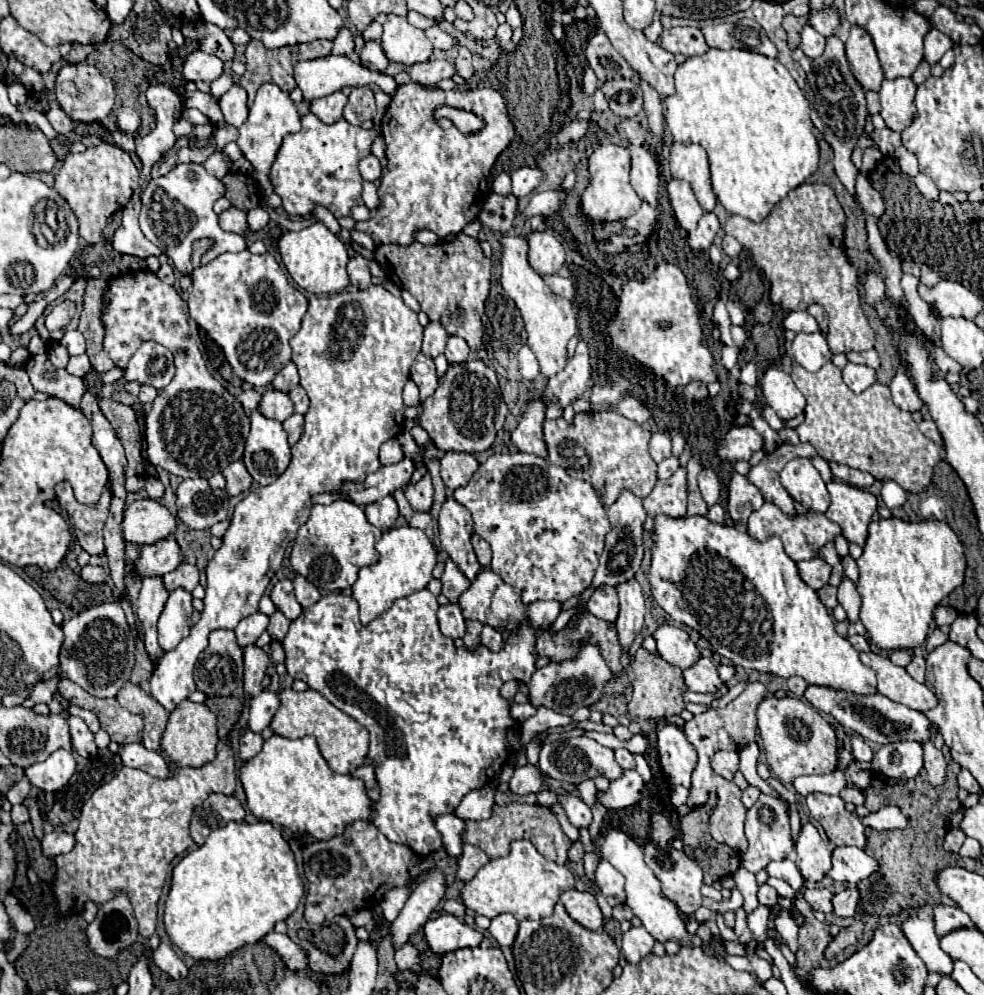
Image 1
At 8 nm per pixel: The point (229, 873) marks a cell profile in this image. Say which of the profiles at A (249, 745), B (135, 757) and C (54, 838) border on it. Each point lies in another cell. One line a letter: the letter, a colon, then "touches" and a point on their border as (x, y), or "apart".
A: apart
B: apart
C: apart

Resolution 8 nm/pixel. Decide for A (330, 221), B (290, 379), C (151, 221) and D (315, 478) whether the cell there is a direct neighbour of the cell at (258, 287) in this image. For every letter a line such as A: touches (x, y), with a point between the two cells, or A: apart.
A: apart
B: touches (278, 372)
C: touches (231, 251)
D: touches (298, 330)

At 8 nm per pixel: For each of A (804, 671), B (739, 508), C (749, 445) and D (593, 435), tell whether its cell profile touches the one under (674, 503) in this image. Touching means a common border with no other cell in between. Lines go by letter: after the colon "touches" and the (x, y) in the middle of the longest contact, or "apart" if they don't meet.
A: touches (665, 514)
B: apart
C: apart
D: touches (651, 491)

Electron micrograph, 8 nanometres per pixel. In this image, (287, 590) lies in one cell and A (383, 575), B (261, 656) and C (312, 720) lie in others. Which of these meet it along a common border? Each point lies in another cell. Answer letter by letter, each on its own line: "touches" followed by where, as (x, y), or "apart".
A: apart
B: apart
C: apart

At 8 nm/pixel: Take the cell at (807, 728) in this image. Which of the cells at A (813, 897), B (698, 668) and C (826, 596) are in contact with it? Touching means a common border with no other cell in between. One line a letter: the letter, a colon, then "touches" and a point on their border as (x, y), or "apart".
A: apart
B: apart
C: apart

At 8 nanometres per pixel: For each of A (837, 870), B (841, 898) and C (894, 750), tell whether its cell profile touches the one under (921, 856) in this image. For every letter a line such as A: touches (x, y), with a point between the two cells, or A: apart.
A: touches (875, 869)
B: touches (859, 893)
C: touches (902, 779)

